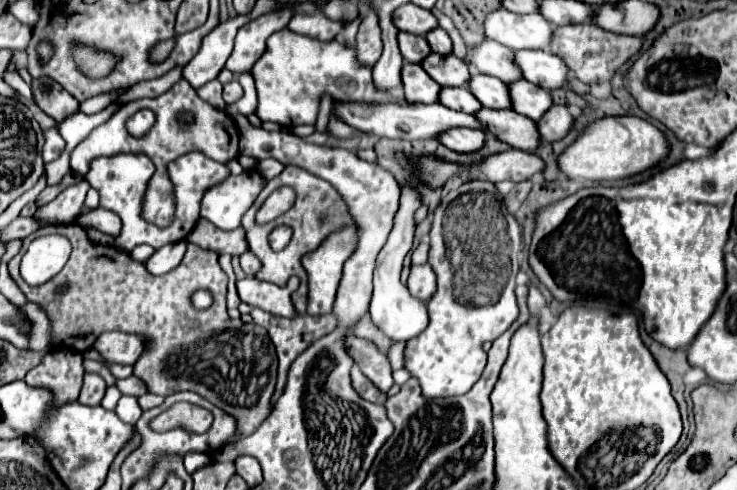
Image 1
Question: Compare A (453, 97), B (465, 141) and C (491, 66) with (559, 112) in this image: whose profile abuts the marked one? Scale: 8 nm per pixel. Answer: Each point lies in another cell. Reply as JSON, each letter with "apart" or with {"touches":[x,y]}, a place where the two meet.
{"A":"apart","B":"apart","C":"apart"}

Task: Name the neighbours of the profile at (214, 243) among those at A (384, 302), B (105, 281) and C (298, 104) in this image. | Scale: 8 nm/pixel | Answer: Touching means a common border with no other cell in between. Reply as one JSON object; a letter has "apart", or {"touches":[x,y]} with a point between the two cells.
{"A":"apart","B":{"touches":[202,247]},"C":"apart"}

